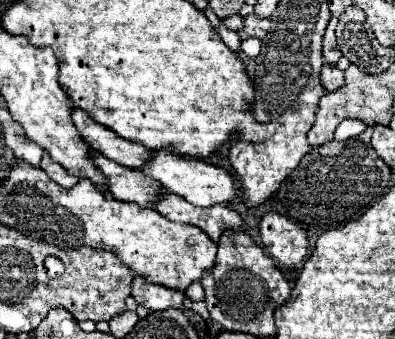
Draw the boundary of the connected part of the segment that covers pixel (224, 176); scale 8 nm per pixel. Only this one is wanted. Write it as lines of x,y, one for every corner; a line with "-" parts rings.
157,150
153,158
143,166
143,172
165,186
167,192
173,192
195,206
215,206
215,204
229,204
237,198
237,184
233,176
219,166
207,164
197,158
179,158
171,150

